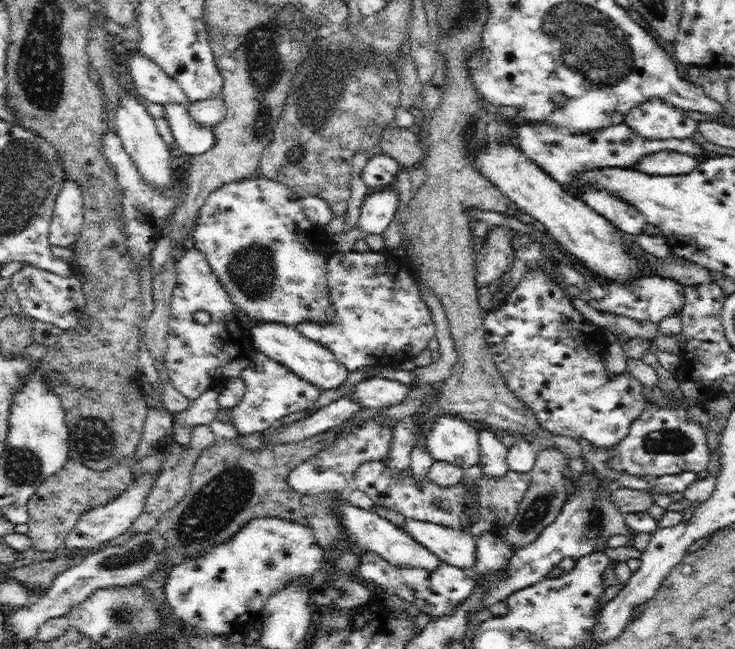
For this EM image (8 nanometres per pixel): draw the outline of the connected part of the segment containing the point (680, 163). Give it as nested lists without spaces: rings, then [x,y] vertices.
[[[661,150],[656,154],[650,154],[646,158],[640,158],[633,170],[650,175],[680,175],[689,174],[696,170],[699,162],[691,154],[680,154],[676,151]]]

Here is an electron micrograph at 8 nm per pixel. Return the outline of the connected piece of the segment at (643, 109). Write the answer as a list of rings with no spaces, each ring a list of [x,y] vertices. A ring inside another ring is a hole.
[[[650,99],[630,110],[625,124],[649,140],[697,138],[698,123],[684,110],[658,99]]]

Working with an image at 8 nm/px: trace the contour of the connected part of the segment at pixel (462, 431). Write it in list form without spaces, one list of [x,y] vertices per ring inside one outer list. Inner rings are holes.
[[[460,416],[435,418],[424,445],[434,461],[446,461],[462,469],[479,464],[479,431]]]

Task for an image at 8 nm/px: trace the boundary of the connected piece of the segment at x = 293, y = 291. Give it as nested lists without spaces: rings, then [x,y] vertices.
[[[258,174],[255,180],[246,178],[222,185],[204,201],[192,236],[195,249],[206,257],[218,281],[230,295],[236,311],[243,311],[255,325],[278,322],[297,325],[302,321],[329,323],[333,319],[327,264],[336,252],[332,237],[324,225],[316,225],[303,211],[301,198],[285,184]]]

